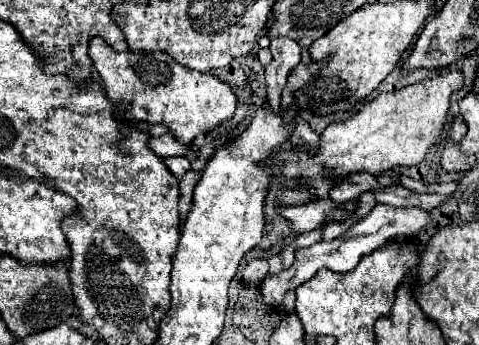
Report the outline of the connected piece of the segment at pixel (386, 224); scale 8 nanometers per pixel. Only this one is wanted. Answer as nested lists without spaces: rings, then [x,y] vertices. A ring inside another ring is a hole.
[[[376,204],[366,218],[362,218],[354,226],[350,226],[340,238],[320,240],[314,246],[298,248],[296,260],[288,270],[282,270],[278,276],[266,276],[264,278],[264,282],[260,286],[264,302],[270,306],[280,306],[286,290],[296,290],[302,282],[310,280],[320,268],[330,268],[334,272],[350,272],[352,268],[356,268],[356,264],[360,262],[360,258],[364,254],[378,250],[386,240],[412,236],[420,228],[424,228],[428,222],[430,222],[430,216],[422,208],[396,208],[396,206],[388,206],[388,204]]]

